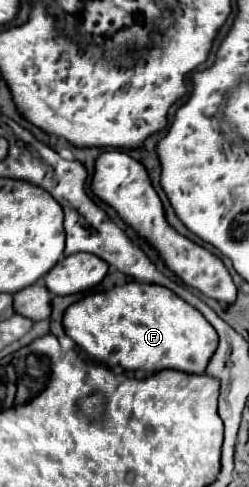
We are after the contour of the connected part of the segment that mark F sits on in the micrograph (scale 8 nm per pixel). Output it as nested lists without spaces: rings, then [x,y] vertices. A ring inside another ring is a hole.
[[[129,282],[105,294],[89,294],[83,300],[71,304],[63,316],[65,334],[81,346],[95,362],[105,364],[109,368],[121,366],[123,370],[143,368],[147,372],[157,372],[163,368],[181,370],[185,374],[201,374],[217,348],[217,332],[203,318],[199,310],[189,306],[169,288],[157,284],[139,284]]]

